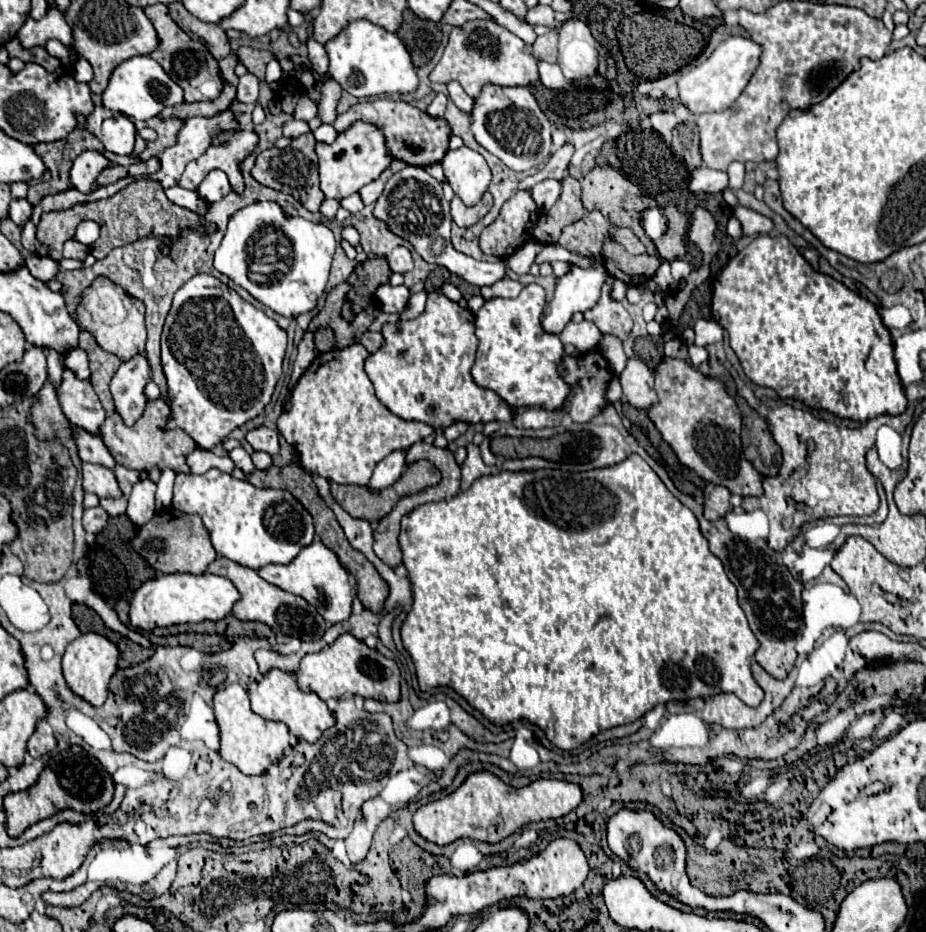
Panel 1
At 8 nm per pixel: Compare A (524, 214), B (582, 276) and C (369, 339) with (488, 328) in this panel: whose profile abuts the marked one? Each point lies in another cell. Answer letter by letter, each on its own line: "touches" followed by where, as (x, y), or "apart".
A: apart
B: touches (542, 323)
C: apart

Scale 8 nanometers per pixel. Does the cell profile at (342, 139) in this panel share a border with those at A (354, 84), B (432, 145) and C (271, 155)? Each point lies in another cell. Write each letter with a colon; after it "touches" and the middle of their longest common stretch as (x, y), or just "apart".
A: apart
B: touches (374, 124)
C: touches (317, 171)

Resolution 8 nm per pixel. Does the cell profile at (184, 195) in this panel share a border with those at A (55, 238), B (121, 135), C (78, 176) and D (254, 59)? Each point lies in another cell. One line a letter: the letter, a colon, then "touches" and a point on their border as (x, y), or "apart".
A: touches (178, 204)
B: apart
C: apart
D: apart

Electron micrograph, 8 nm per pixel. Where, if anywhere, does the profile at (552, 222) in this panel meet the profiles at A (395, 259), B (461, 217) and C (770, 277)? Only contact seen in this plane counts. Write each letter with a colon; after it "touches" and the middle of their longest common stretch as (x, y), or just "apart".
A: apart
B: apart
C: apart

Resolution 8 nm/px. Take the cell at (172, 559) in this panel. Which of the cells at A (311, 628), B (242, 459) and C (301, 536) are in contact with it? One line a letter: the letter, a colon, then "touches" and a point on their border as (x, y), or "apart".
A: touches (210, 562)
B: apart
C: touches (202, 524)

